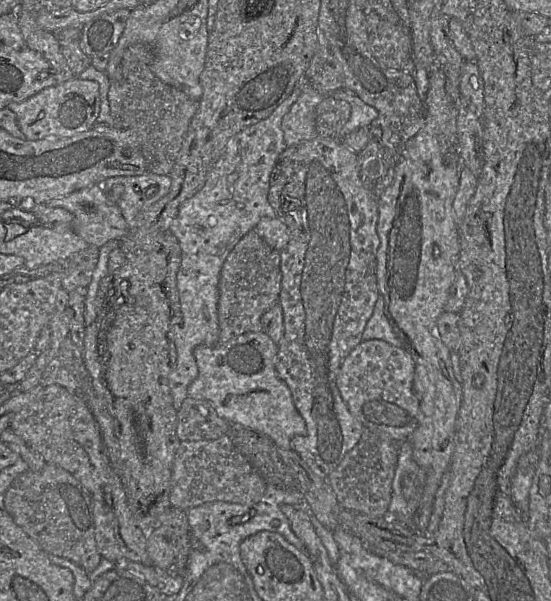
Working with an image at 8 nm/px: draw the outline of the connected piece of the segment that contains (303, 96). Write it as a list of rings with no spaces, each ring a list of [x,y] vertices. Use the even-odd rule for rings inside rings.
[[[305,80],[298,85],[301,93],[289,111],[283,116],[281,129],[287,146],[317,137],[315,126],[315,110],[325,98]]]

